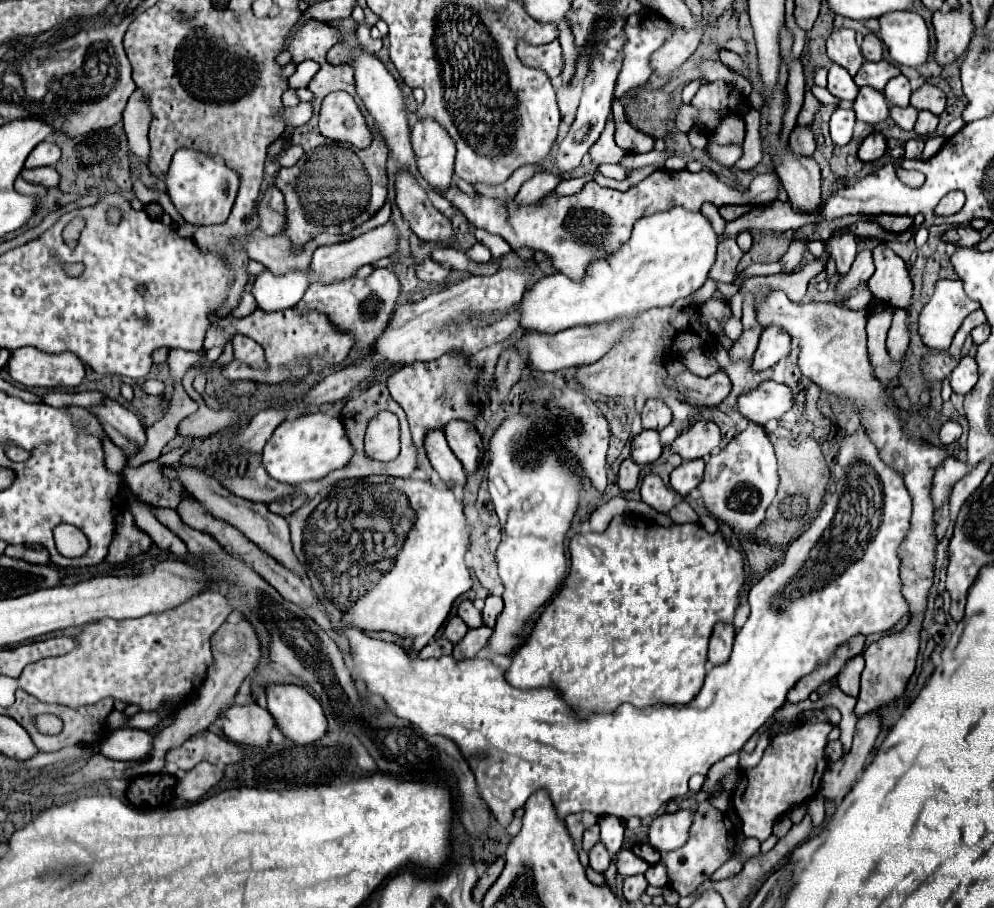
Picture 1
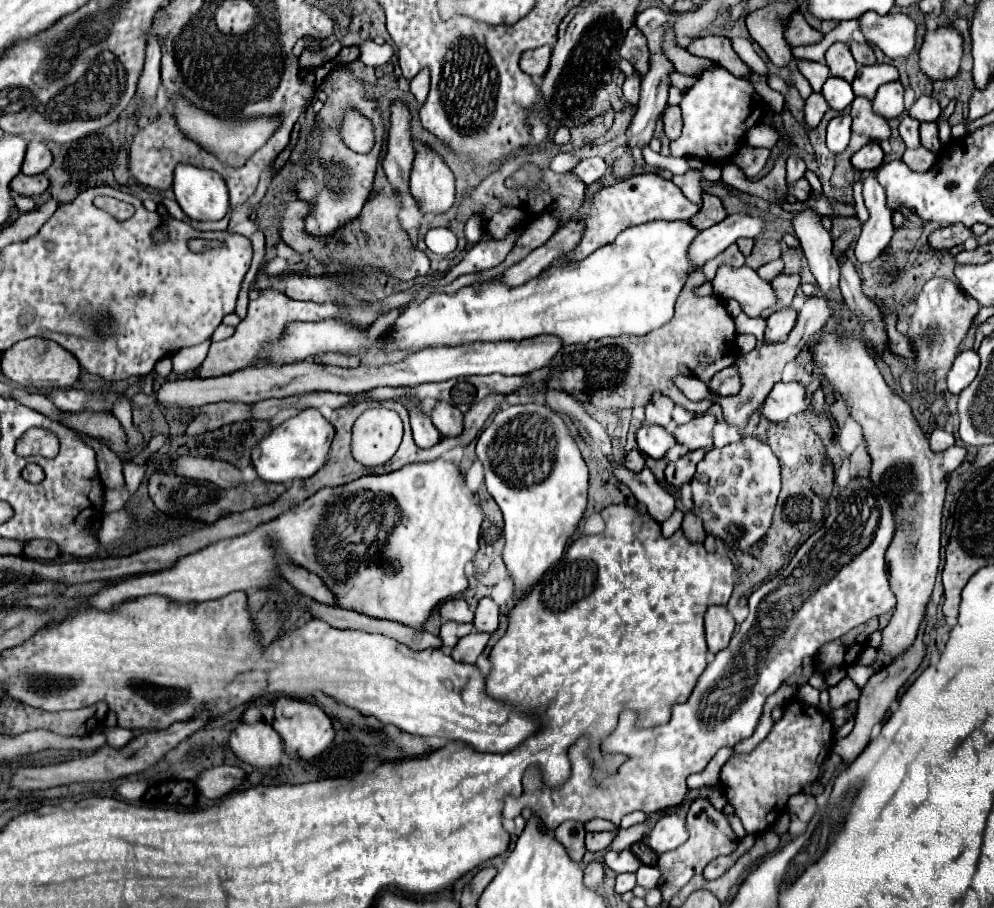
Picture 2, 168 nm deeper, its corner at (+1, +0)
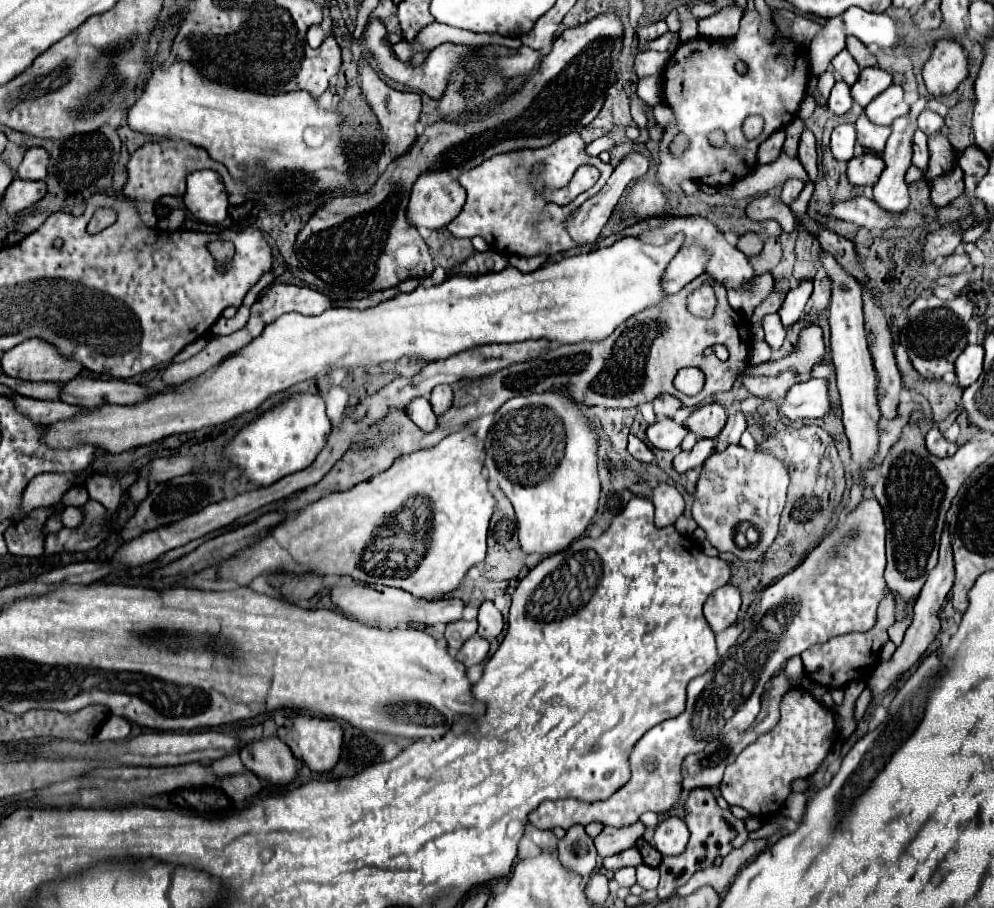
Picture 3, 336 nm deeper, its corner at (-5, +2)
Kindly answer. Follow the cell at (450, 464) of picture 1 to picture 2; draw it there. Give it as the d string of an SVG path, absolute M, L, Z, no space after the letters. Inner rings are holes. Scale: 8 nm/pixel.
M412 410L410 424L412 424L412 432L414 432L414 442L420 448L432 448L440 442L440 432L436 432L436 426L432 424L430 416L422 414L420 410Z

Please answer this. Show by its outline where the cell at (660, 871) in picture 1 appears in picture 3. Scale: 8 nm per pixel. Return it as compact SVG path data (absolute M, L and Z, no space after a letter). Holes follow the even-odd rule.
M640 864L636 868L636 884L642 886L644 890L652 890L658 886L658 868L652 868L652 866L646 866L646 864Z

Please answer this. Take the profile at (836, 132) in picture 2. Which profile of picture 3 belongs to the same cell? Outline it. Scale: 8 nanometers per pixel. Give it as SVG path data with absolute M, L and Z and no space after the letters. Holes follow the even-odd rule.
M840 124L834 128L830 138L830 150L836 160L848 162L854 156L854 144L856 144L854 124Z

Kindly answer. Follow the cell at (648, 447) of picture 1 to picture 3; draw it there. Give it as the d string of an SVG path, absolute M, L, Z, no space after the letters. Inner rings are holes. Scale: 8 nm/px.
M660 418L646 430L648 440L658 450L676 450L686 434L688 434L686 426L676 424L672 418Z

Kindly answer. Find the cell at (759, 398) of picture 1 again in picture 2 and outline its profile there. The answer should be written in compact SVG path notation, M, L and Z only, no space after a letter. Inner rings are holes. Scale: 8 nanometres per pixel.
M778 382L760 406L760 414L770 422L788 420L792 414L800 414L808 408L804 386L800 382Z

